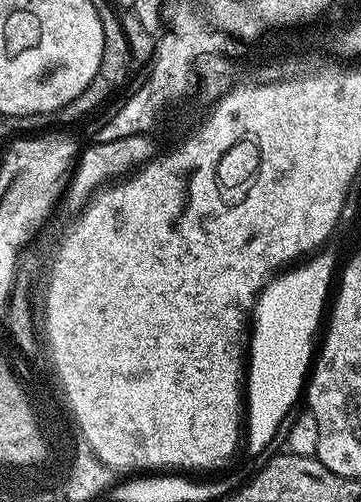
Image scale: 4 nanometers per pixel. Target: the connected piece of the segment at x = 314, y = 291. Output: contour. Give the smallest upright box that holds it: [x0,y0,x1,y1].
[244,245,338,455]

